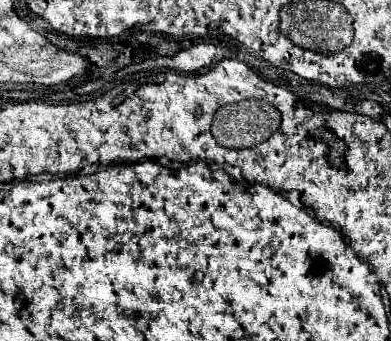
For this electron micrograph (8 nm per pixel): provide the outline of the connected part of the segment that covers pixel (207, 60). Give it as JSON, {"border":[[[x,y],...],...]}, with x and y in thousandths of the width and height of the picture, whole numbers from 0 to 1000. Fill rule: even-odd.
{"border":[[[506,129],[481,147],[460,147],[440,170],[404,170],[404,188],[455,211],[506,211],[542,188],[547,158],[552,158],[547,129]]]}

